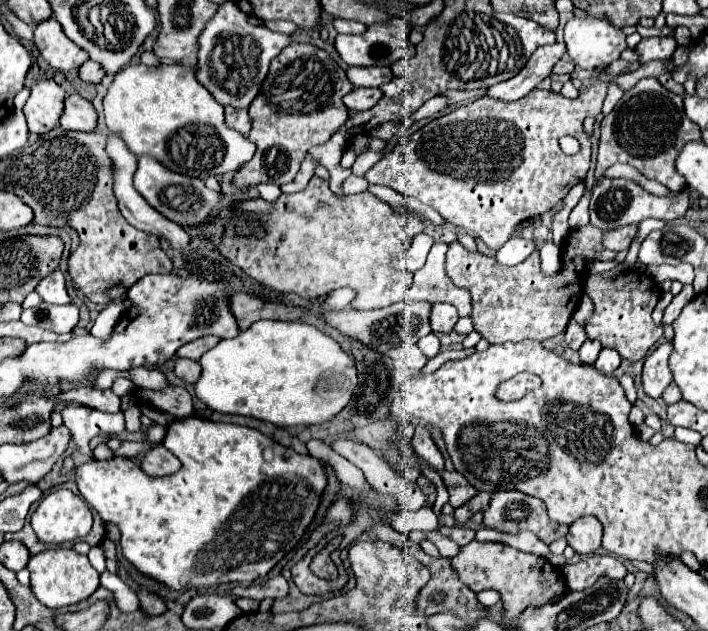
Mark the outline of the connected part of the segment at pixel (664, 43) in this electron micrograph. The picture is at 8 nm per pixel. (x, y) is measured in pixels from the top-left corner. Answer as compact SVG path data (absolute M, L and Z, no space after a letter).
M673 36L669 38L643 38L637 46L637 52L641 54L639 62L651 62L651 60L669 60L673 52L677 50L677 40Z

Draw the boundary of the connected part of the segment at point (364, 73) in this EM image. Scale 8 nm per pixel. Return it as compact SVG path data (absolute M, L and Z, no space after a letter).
M373 66L373 68L349 68L347 78L355 88L379 88L393 78L391 68L387 66Z

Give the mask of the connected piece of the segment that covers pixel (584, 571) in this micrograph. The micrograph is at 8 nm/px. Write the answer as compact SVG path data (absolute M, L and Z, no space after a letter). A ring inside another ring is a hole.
M591 554L583 562L567 564L563 568L565 582L569 590L587 590L591 588L601 576L609 576L611 580L619 580L627 576L627 568L609 554ZM611 568L611 574L607 574Z

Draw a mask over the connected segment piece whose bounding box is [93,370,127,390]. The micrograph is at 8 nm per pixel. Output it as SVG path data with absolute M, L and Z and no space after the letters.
M101 370L93 382L93 388L97 390L105 390L105 388L111 388L113 384L113 378L115 376L127 376L127 372L113 372L113 370Z

